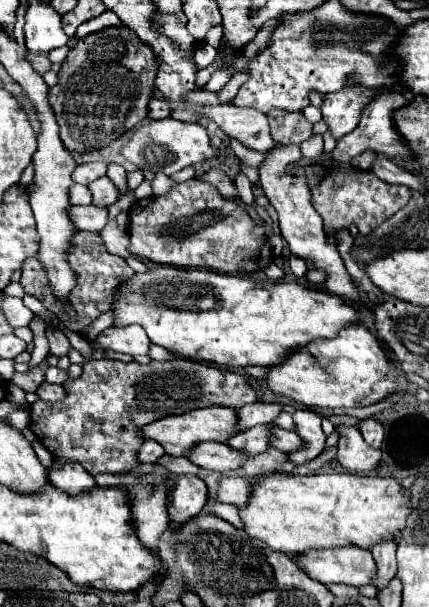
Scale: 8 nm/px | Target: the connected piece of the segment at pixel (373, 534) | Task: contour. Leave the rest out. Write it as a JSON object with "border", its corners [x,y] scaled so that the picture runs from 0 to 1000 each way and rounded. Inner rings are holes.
{"border":[[[620,779],[573,835],[559,839],[559,852],[583,885],[615,891],[653,911],[704,914],[723,904],[802,898],[867,904],[876,895],[923,888],[956,842],[956,815],[914,786],[821,779],[681,786],[667,779]]]}

